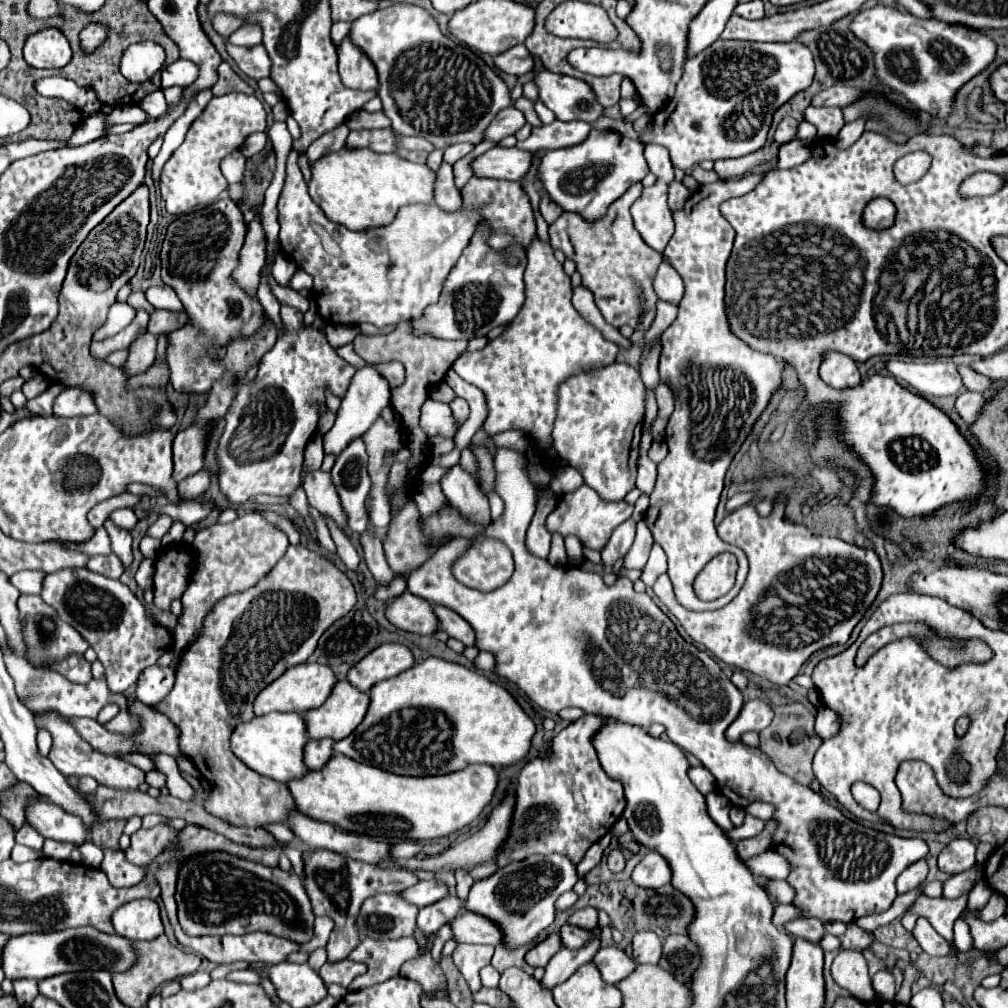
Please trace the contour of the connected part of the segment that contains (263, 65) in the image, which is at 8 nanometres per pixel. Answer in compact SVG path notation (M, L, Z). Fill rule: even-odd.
M228 44L228 54L234 58L234 62L238 64L238 68L254 78L254 80L262 80L262 78L270 78L270 68L272 62L266 54L266 50L262 46L254 46L254 48L242 48L242 46L232 46Z

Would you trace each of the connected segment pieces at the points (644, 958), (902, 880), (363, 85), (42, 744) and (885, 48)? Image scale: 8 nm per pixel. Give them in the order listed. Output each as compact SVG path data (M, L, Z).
M638 932L632 938L632 950L638 964L656 964L662 952L662 940L652 932Z
M918 860L914 862L912 866L908 866L898 878L896 878L896 888L898 888L898 894L904 894L916 886L920 886L924 882L928 874L928 864L926 860Z
M348 38L338 48L338 68L346 88L362 92L378 90L376 68Z
M40 730L38 732L38 752L42 756L48 756L50 748L52 748L52 736L50 736L50 732L48 730Z
M884 4L860 10L850 22L850 32L872 50L876 78L936 118L952 116L958 90L996 58L996 42L974 28L920 20Z

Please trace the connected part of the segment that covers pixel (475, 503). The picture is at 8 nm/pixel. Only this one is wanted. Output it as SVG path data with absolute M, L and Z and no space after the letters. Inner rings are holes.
M458 464L450 468L450 472L440 480L440 484L444 496L448 498L448 504L456 508L460 516L466 518L470 524L484 526L492 520L486 496L472 480L472 476L466 474Z

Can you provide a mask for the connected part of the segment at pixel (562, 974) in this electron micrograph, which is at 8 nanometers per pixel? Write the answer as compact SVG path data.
M600 926L592 928L592 938L578 950L568 950L568 948L560 948L552 960L546 964L546 974L542 978L542 984L546 988L554 988L556 984L562 984L564 980L568 980L568 976L572 976L572 972L576 972L582 964L590 962L592 956L598 952L600 948Z

